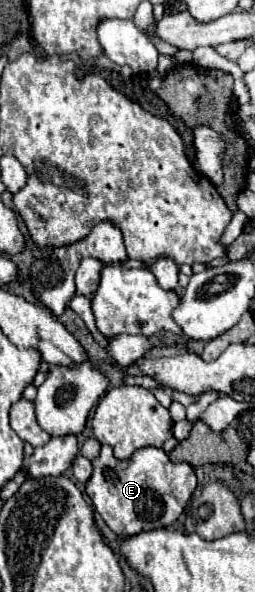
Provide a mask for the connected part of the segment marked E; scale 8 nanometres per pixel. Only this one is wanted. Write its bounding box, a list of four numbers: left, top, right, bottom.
[86,445,196,537]

